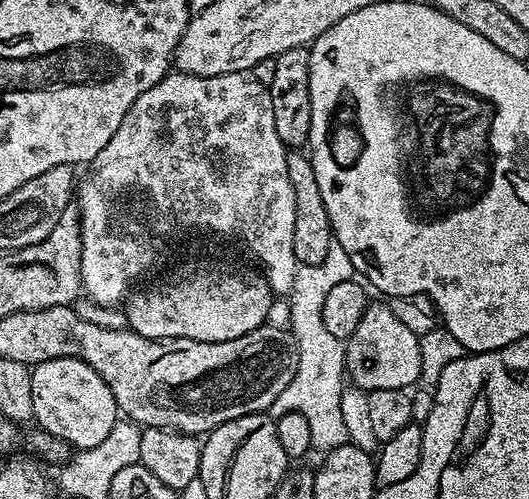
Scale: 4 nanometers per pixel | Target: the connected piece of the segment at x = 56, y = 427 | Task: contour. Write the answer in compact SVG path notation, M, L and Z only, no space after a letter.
M62 357L46 361L31 369L33 383L34 424L57 439L65 439L76 450L92 449L113 431L117 410L113 391L89 363L79 357Z

